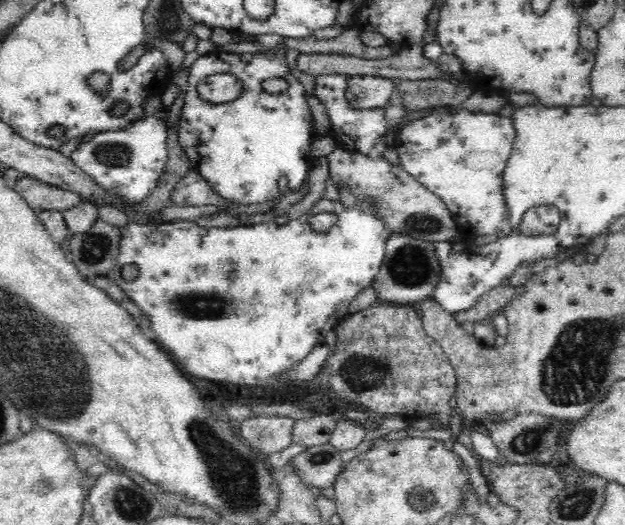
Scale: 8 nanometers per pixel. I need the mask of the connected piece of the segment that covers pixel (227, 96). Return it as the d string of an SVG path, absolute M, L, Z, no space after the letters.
M217 73L197 84L199 99L209 103L229 103L237 100L245 86L230 73Z

